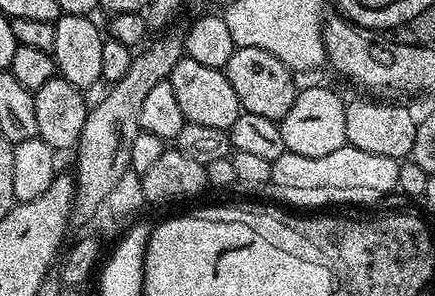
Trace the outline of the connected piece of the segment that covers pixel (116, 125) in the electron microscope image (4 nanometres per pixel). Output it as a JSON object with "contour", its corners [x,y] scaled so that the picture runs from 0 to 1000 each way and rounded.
{"contour":[[[384,95],[375,125],[347,145],[345,166],[329,162],[310,176],[303,226],[294,226],[285,267],[260,277],[253,301],[225,341],[225,358],[209,365],[193,402],[191,439],[175,493],[179,517],[179,584],[170,601],[170,713],[163,736],[168,770],[189,764],[216,733],[225,703],[241,696],[276,598],[299,578],[303,483],[322,446],[322,361],[359,280],[389,264],[395,226],[423,189],[428,115],[414,95]]]}

